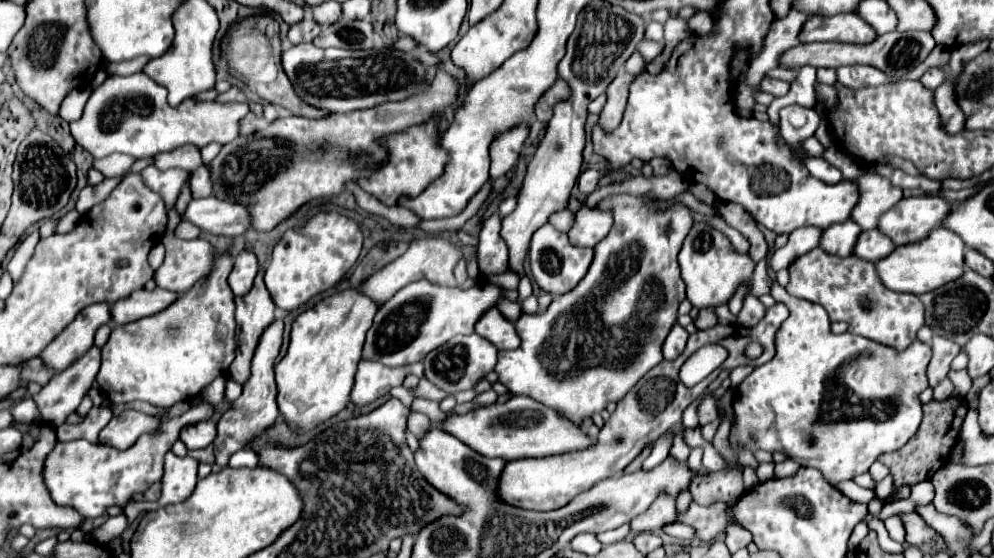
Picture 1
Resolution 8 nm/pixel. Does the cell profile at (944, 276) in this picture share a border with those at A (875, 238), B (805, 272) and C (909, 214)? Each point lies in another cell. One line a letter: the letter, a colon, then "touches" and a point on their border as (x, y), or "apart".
A: touches (886, 256)
B: touches (890, 288)
C: touches (920, 238)

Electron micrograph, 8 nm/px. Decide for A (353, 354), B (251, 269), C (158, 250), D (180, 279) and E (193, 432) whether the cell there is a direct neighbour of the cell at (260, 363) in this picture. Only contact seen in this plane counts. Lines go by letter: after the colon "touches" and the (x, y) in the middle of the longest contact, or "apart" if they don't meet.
A: touches (277, 389)
B: apart
C: apart
D: apart
E: touches (216, 430)

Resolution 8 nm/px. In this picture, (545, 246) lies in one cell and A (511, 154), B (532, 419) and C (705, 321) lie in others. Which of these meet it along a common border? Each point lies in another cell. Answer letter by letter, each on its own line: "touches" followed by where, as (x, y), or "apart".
A: apart
B: apart
C: apart

